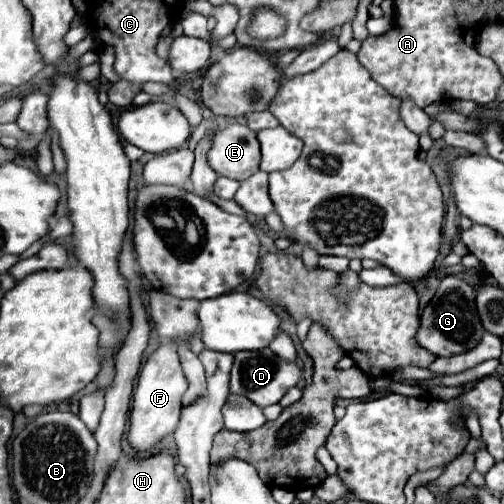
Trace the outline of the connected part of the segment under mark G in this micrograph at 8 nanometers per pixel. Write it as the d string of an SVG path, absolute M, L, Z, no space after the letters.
M447 275L441 279L437 293L427 303L425 311L421 311L421 325L417 329L417 343L425 347L435 357L453 357L457 353L465 353L477 347L485 329L475 309L475 289L467 285L457 275Z

